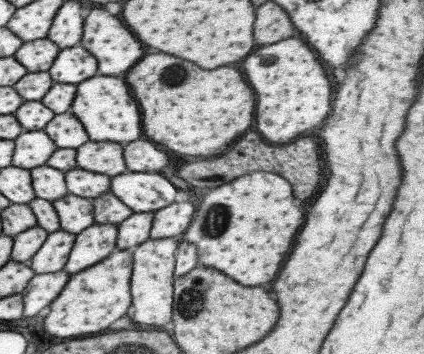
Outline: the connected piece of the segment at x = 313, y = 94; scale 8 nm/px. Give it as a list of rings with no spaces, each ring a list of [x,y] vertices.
[[[288,38],[262,46],[242,62],[246,80],[256,92],[256,130],[270,142],[290,142],[324,122],[330,112],[332,84],[316,54],[300,40]]]

